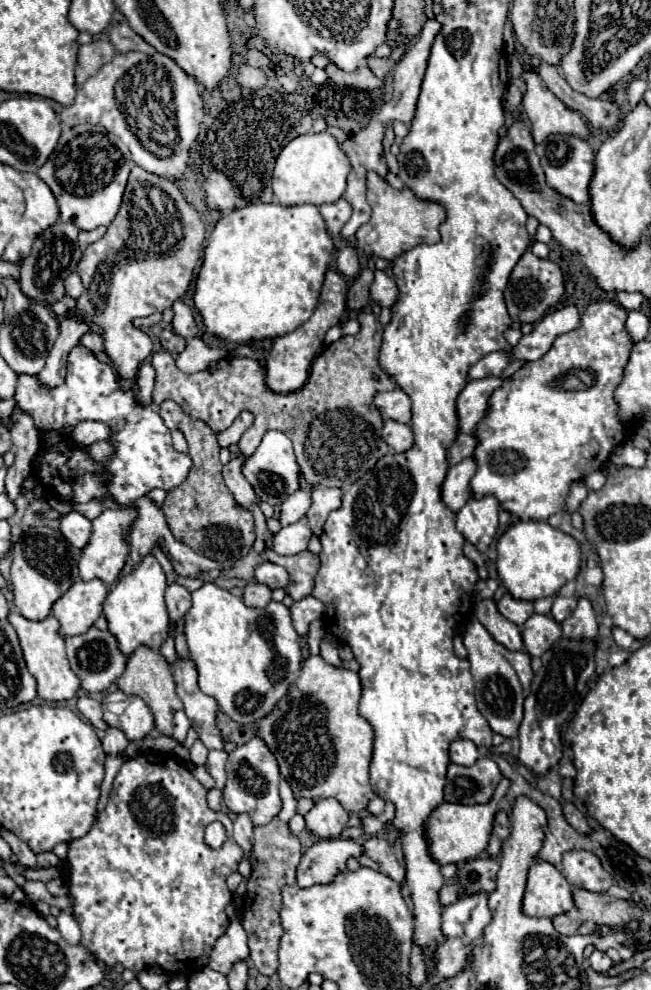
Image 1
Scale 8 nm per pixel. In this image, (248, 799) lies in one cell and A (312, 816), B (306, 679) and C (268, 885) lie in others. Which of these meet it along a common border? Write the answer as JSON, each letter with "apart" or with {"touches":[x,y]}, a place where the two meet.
{"A":"apart","B":{"touches":[271,752]},"C":{"touches":[267,823]}}

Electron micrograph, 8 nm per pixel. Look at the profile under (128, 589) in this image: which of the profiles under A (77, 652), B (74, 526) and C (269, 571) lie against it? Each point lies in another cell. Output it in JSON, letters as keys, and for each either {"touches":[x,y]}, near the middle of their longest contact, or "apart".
{"A":{"touches":[116,643]},"B":"apart","C":"apart"}

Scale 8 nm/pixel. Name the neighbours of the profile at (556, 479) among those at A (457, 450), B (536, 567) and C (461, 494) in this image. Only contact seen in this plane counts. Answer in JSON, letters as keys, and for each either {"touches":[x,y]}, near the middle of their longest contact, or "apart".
{"A":{"touches":[475,444]},"B":{"touches":[530,520]},"C":{"touches":[473,475]}}

